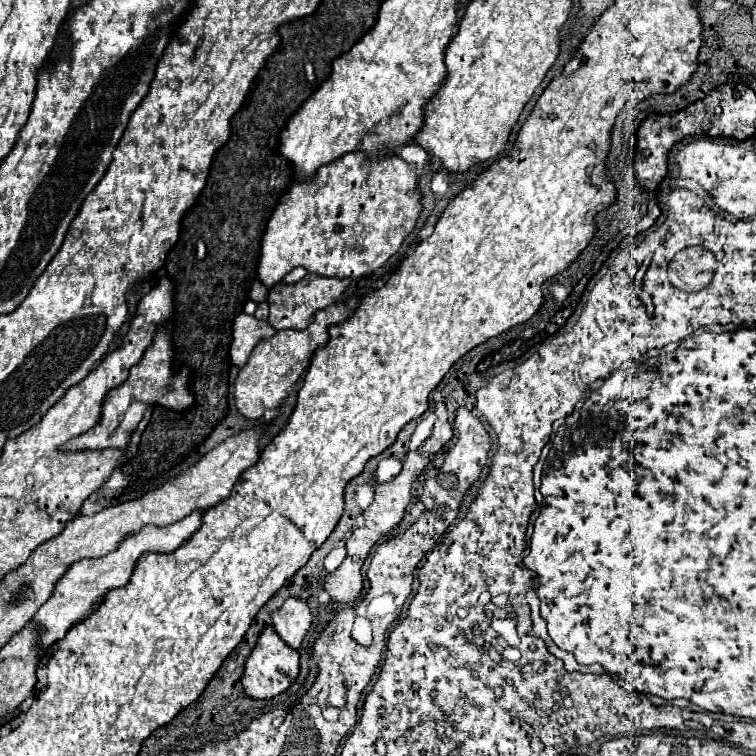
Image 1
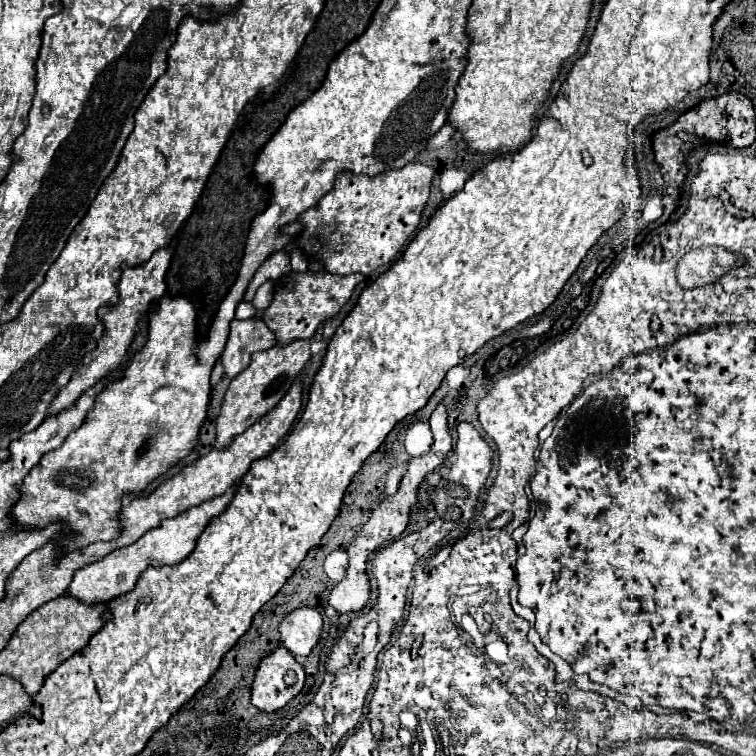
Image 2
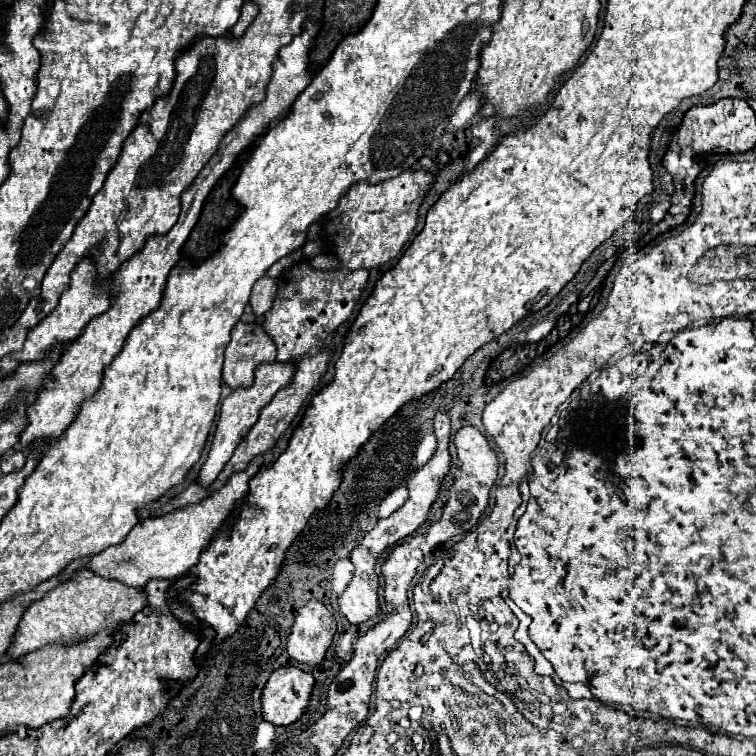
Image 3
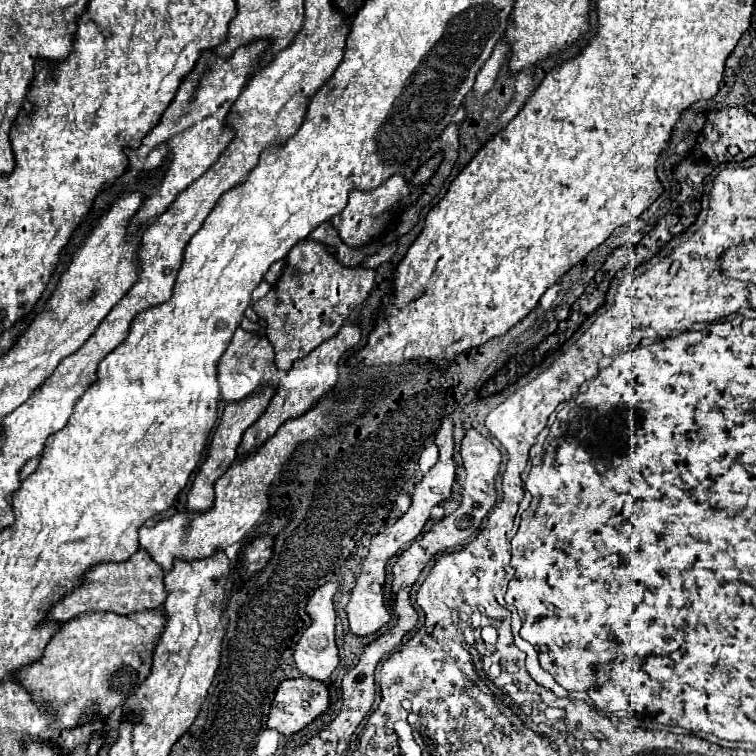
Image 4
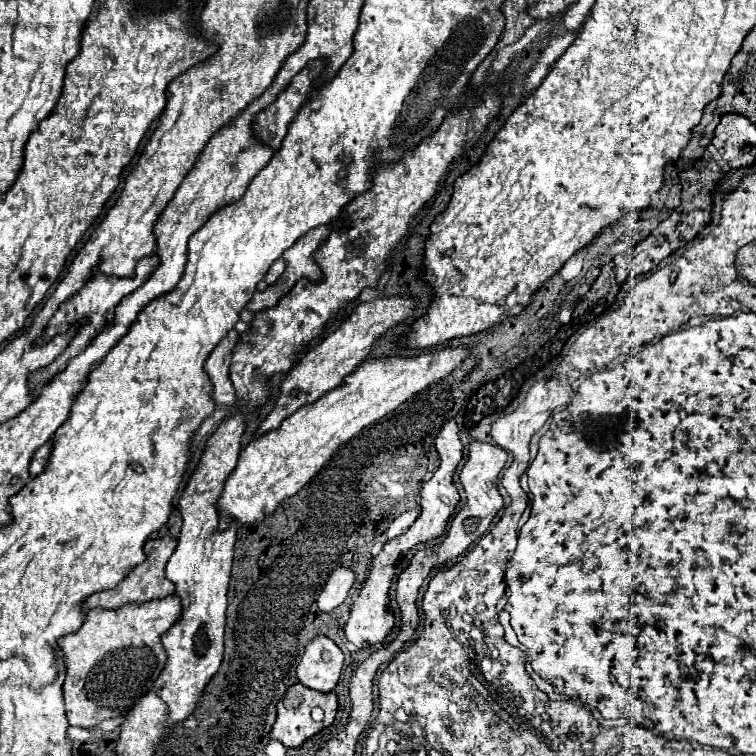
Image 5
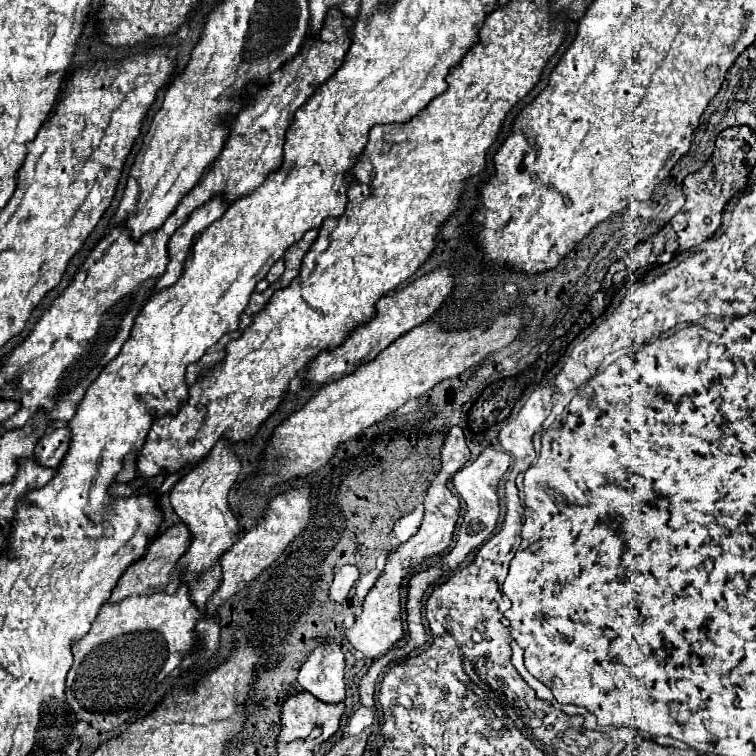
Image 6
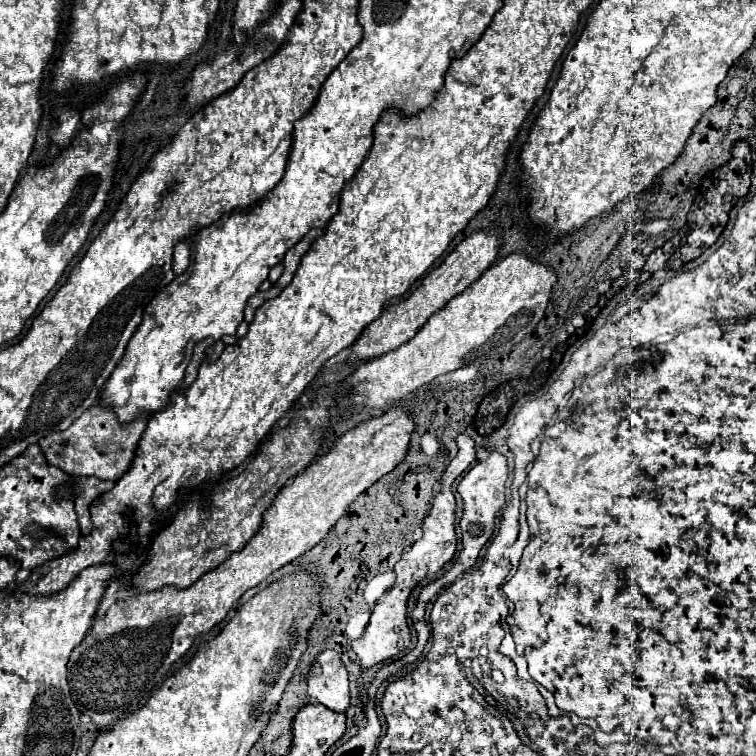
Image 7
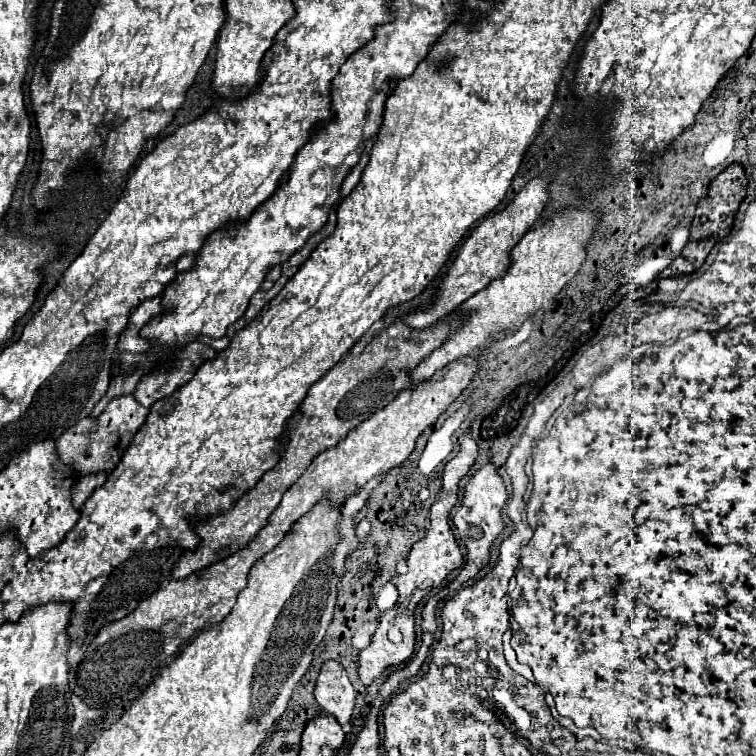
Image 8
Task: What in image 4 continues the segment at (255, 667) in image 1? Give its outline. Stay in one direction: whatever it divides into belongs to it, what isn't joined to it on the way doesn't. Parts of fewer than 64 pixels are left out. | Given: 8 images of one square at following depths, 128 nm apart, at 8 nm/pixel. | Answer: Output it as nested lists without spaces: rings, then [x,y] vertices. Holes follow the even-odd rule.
[[[310,678],[284,680],[278,686],[272,712],[268,716],[268,728],[274,728],[284,736],[292,736],[324,714],[328,708],[330,696],[324,682]]]

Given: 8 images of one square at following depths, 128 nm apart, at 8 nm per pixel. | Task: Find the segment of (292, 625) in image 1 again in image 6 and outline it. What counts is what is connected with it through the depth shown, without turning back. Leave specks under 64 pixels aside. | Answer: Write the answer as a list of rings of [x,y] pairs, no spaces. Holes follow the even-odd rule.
[[[342,566],[336,576],[334,576],[334,582],[330,586],[330,600],[334,602],[342,602],[348,594],[350,594],[350,588],[354,586],[354,582],[358,580],[360,572],[356,566]],[[336,644],[318,646],[298,672],[298,684],[326,704],[338,704],[346,698],[344,654]]]

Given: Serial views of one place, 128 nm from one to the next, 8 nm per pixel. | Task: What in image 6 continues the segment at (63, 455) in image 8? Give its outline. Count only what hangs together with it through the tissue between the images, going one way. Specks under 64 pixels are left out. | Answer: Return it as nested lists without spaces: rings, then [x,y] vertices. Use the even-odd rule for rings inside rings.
[[[68,426],[52,428],[34,446],[34,456],[38,464],[46,468],[58,468],[58,464],[62,462],[62,456],[66,456],[68,444],[70,444],[70,428]],[[126,456],[126,464],[124,464],[122,472],[118,474],[118,482],[132,482],[134,478],[136,478],[136,458]]]

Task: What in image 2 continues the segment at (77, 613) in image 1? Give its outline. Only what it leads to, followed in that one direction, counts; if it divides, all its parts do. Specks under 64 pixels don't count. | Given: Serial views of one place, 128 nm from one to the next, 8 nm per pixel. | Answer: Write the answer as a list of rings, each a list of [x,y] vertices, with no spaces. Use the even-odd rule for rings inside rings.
[[[234,482],[222,496],[218,496],[214,500],[208,500],[208,502],[204,502],[200,506],[194,506],[194,508],[190,508],[190,510],[174,516],[174,518],[164,520],[158,528],[148,530],[134,544],[118,548],[118,550],[106,554],[102,560],[84,566],[82,570],[78,570],[74,574],[74,580],[68,586],[70,596],[74,596],[78,600],[84,600],[84,602],[88,600],[88,604],[108,602],[110,598],[118,598],[118,596],[130,592],[136,586],[140,574],[148,566],[174,566],[174,564],[182,562],[182,558],[188,558],[192,554],[192,550],[196,548],[196,540],[204,532],[208,522],[212,518],[216,518],[220,512],[226,510],[226,506],[230,504],[230,500],[232,500],[238,486],[240,486],[240,482]]]

